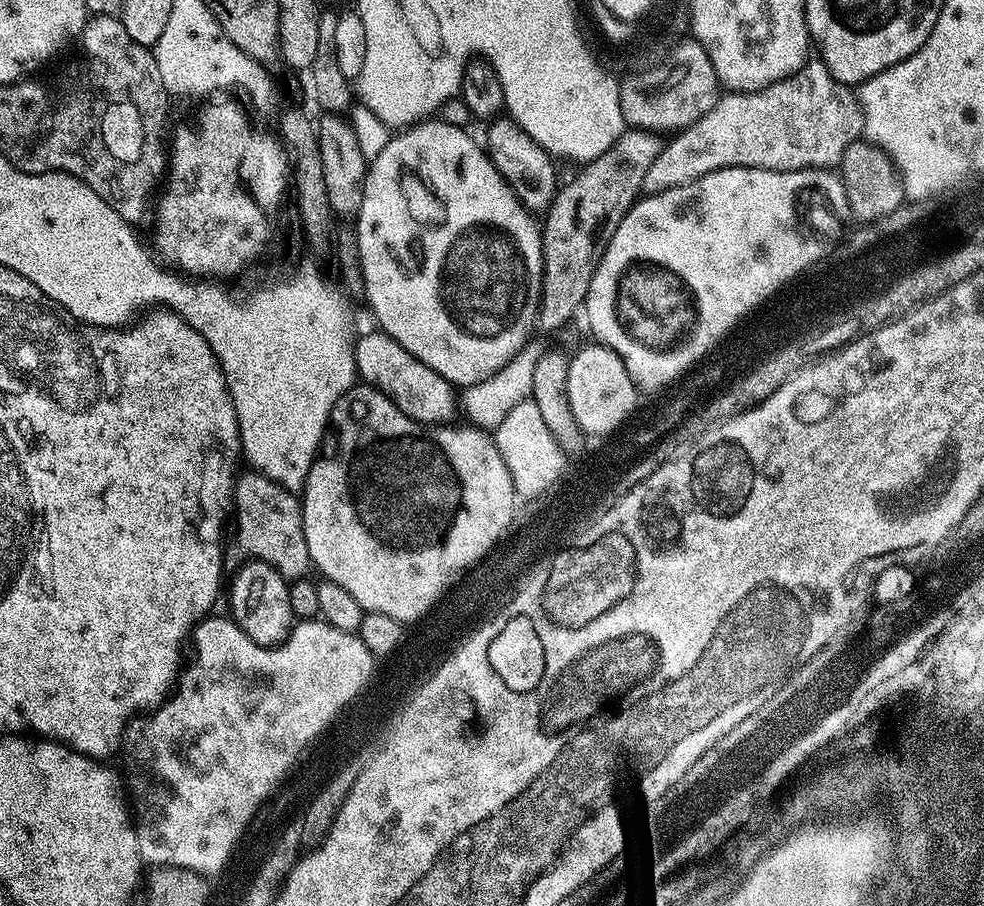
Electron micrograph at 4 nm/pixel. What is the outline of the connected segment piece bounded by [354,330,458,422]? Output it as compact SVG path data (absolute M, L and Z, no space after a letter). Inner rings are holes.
M373 330L368 332L360 341L355 341L355 362L359 379L372 388L377 388L386 394L411 420L421 422L452 422L458 416L458 396L454 385L442 374L430 370L421 360L416 360L394 338L385 332Z

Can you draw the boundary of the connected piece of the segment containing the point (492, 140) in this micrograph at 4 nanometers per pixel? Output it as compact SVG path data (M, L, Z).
M511 118L493 119L487 128L486 151L496 169L502 174L502 178L514 190L514 194L525 208L529 210L547 209L558 187L556 168L552 165L554 163L552 153L546 151L538 142L534 142L534 138L530 138L530 134L526 134L526 130L522 130L522 126L518 126Z

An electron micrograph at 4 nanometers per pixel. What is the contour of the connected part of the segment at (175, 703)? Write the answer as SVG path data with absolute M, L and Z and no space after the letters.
M209 615L200 621L192 629L190 637L190 648L196 653L192 656L192 661L187 661L186 667L181 671L178 677L178 687L169 695L168 699L160 705L159 708L141 715L139 718L133 718L128 721L127 728L124 729L124 739L122 741L122 756L124 752L124 772L123 779L126 781L126 792L130 797L130 808L134 813L134 827L136 830L136 841L140 851L141 861L148 866L178 866L179 868L188 868L192 872L201 874L219 874L224 871L231 858L236 845L239 844L244 835L244 827L247 829L252 822L252 816L258 809L261 796L272 788L273 781L277 781L280 773L288 767L289 761L296 756L297 749L314 732L319 732L332 713L348 700L349 696L356 691L360 683L364 683L364 678L368 676L370 650L354 632L343 632L334 626L324 623L323 619L299 621L289 632L282 644L274 648L263 648L260 644L255 644L253 640L241 630L236 621L227 615L216 616Z

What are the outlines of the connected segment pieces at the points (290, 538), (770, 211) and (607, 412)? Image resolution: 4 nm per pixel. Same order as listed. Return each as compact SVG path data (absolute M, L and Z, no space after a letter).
M248 470L248 473L237 475L236 486L232 490L234 501L234 524L236 520L236 552L245 561L251 562L260 560L283 576L285 580L303 580L309 575L313 567L310 558L310 550L306 546L306 534L304 533L304 513L299 499L288 489L280 487L275 480L255 470Z
M720 168L686 186L678 186L665 192L653 192L637 199L626 218L622 218L618 230L614 230L614 238L610 238L610 246L598 262L598 270L594 270L594 278L590 282L590 290L584 300L582 312L583 315L588 315L587 331L616 348L619 357L625 357L632 376L636 376L638 386L653 388L659 386L660 380L675 378L676 372L681 372L685 365L700 356L702 348L711 339L716 339L718 333L724 332L736 321L736 316L753 309L757 305L756 300L762 302L762 298L768 296L768 292L772 292L772 288L776 288L780 280L788 280L788 276L795 274L796 268L804 268L808 260L816 260L816 256L820 256L820 248L800 240L794 227L796 218L790 218L790 204L802 193L800 184L802 180L797 175L769 174L764 168Z
M581 347L576 357L568 361L568 394L570 410L580 429L592 429L595 432L604 432L619 423L628 409L634 403L634 389L628 384L623 374L619 360L611 352L601 351L598 348L585 349Z

